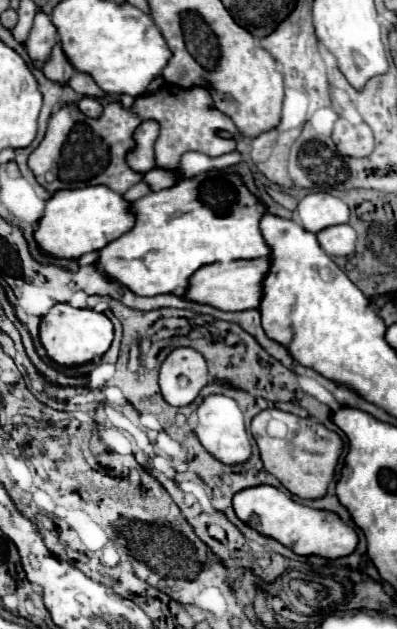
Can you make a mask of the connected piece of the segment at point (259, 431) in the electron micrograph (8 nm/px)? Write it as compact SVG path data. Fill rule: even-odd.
M265 409L253 417L251 433L257 441L265 471L277 477L283 487L287 487L291 493L295 493L301 499L319 499L327 493L327 485L333 479L333 471L343 447L341 437L335 431L329 431L325 425L309 417L301 419L293 413L285 413L279 409ZM271 421L283 423L285 427L283 437L271 435L269 429Z

